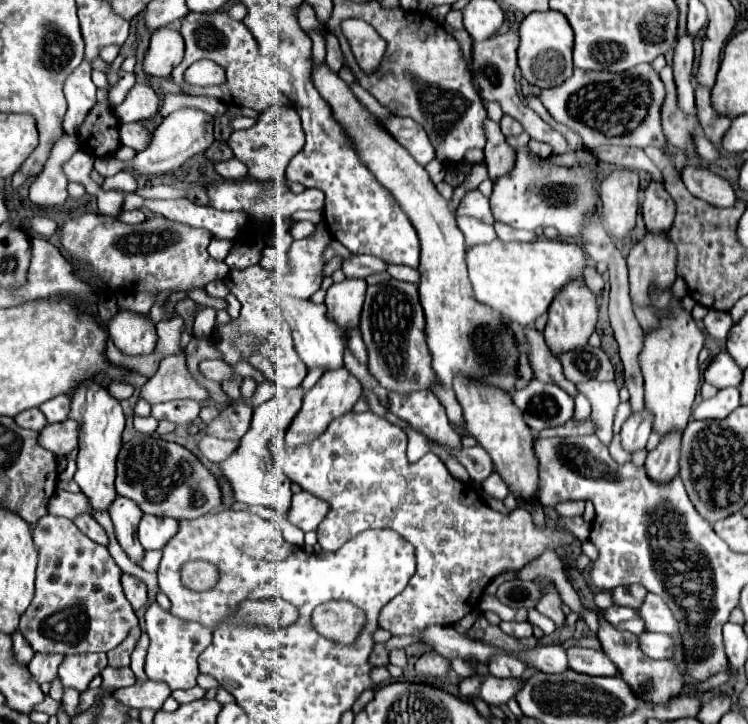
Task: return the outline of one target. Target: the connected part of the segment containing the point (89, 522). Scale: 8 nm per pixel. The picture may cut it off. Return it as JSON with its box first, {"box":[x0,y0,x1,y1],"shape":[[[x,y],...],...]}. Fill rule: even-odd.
{"box":[74,512,108,546],"shape":[[[88,512],[76,516],[76,518],[74,518],[74,524],[76,524],[90,540],[94,540],[94,542],[98,542],[98,544],[102,544],[102,546],[107,546],[108,536],[106,536],[104,528],[100,528],[100,524],[98,524],[92,516],[88,516]]]}

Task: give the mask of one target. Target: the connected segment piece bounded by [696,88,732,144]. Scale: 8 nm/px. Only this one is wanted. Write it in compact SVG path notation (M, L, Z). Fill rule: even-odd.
M698 88L696 90L696 108L698 108L698 120L702 124L702 130L706 134L706 138L710 142L720 142L726 134L726 130L730 128L732 124L732 118L728 116L722 116L718 114L714 108L712 108L712 102L710 102L710 90L708 88Z

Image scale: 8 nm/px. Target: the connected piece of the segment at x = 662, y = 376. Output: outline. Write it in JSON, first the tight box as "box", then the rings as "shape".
{"box":[640,290,704,438],"shape":[[[670,290],[656,300],[656,308],[672,308],[670,318],[660,320],[660,328],[646,334],[646,344],[640,354],[640,366],[646,386],[646,410],[654,416],[654,430],[660,438],[678,430],[684,432],[690,408],[694,404],[698,386],[700,386],[700,368],[698,354],[704,346],[704,332],[696,326],[690,314],[682,310],[680,304],[674,304]]]}

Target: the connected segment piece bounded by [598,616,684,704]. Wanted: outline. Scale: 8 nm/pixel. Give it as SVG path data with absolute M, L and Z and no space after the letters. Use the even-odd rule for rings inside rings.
M600 616L598 638L602 642L604 654L616 664L622 680L630 686L630 690L636 698L646 700L650 704L668 704L672 698L678 696L684 682L682 682L682 674L676 670L676 666L670 660L652 660L652 658L644 656L636 644L636 636L632 636L630 632L620 632L620 630L612 628L602 616Z

